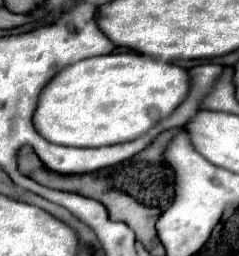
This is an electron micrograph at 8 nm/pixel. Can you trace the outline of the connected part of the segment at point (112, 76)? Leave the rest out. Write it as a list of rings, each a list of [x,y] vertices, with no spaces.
[[[136,52],[94,56],[58,70],[40,92],[32,124],[52,144],[98,148],[130,142],[148,132],[188,96],[188,72]]]

